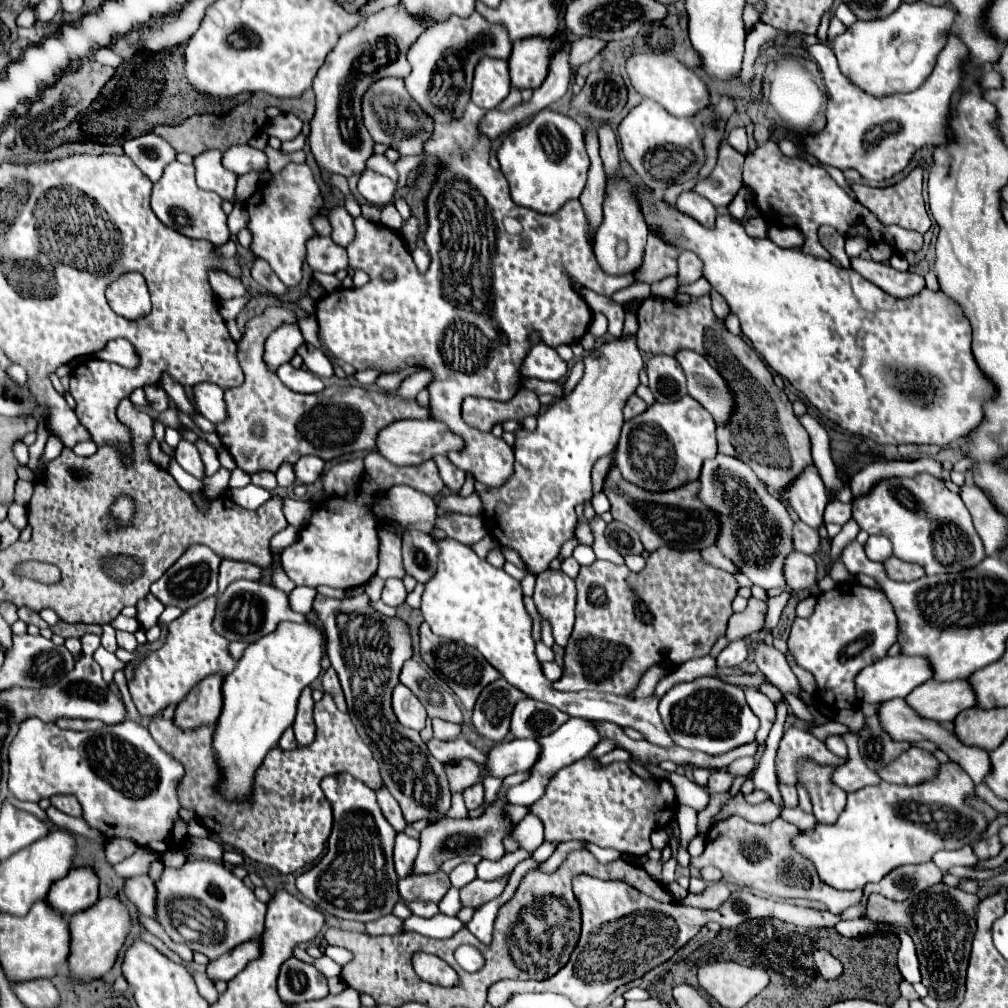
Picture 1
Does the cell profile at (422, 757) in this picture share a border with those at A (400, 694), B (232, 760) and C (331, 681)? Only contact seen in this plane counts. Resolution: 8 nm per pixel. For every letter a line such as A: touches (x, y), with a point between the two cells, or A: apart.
A: touches (395, 714)
B: touches (326, 646)
C: touches (341, 687)

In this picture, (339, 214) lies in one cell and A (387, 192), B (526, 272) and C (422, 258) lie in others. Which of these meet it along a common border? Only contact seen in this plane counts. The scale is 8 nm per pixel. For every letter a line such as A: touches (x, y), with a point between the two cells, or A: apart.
A: apart
B: touches (354, 235)
C: apart

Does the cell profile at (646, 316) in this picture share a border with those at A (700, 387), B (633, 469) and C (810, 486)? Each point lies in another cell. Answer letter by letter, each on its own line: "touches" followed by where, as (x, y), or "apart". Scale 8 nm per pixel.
A: touches (718, 374)
B: touches (716, 438)
C: touches (797, 477)

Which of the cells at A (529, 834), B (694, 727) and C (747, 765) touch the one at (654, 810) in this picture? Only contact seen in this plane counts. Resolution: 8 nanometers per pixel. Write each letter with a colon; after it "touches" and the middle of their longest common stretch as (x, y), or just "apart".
A: touches (541, 821)
B: apart
C: apart

